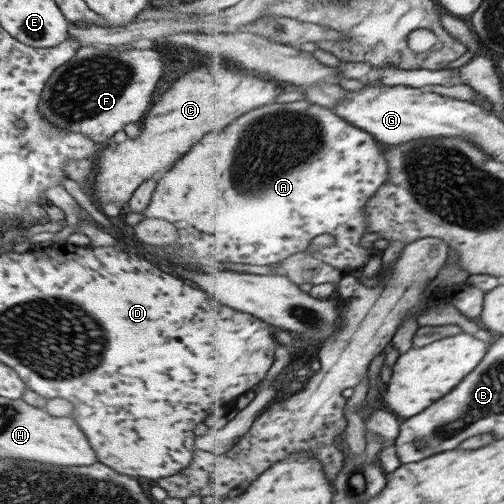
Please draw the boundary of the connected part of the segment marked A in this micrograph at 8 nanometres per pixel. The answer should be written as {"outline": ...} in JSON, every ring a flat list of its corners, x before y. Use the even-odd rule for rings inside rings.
{"outline":[[308,99,295,101,291,103,272,103,270,105,261,106,256,112,248,112,244,114,244,118,240,118,240,122,234,122,232,126,228,126,228,130,224,130,224,134,220,132,212,132,206,134,200,142,196,142,196,146,192,146,184,156,181,156,170,168,162,173,160,180,157,182,156,188,151,196,151,201,143,210,144,216,148,218,161,218,167,220,178,229,178,238,176,243,180,244,180,258,184,258,184,262,188,262,188,266,196,266,196,270,228,270,228,271,244,271,252,270,252,266,268,266,276,264,276,262,284,262,286,258,298,254,305,253,310,250,314,238,322,236,322,234,330,234,337,240,336,244,330,247,324,247,324,250,318,249,312,253,316,258,326,261,332,266,339,269,350,270,354,273,356,270,366,266,375,249,364,248,362,246,362,238,370,233,370,208,366,208,370,204,372,196,376,196,376,192,388,184,390,180,390,164,384,156,384,150,380,150,379,139,375,134,354,126,345,118,342,118,335,109,314,104]]}

